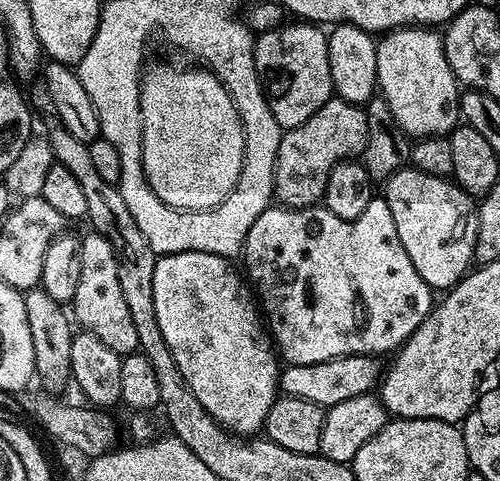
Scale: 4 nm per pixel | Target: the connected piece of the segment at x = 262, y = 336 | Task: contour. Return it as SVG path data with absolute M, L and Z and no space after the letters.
M196 251L158 256L153 269L153 305L157 309L157 325L161 325L161 334L165 336L165 345L169 345L169 353L173 353L173 361L177 361L177 369L181 369L181 377L185 377L189 389L193 389L197 401L201 401L201 405L205 405L207 412L228 431L240 437L251 437L264 430L269 417L269 409L275 404L276 398L280 394L279 372L281 363L277 358L277 351L273 346L268 328L265 326L264 316L253 298L252 288L245 282L244 276L240 272L239 276L227 263L230 262L222 255L197 253Z

